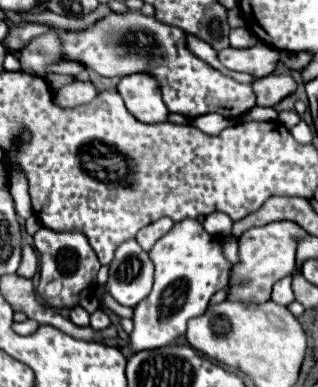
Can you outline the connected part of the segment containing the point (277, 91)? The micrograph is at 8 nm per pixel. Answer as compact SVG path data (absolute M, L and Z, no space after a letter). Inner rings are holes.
M268 74L268 76L262 76L262 78L256 78L252 82L252 90L258 98L258 106L276 106L284 96L292 94L296 90L296 82L282 74L282 76L276 76L276 74Z

